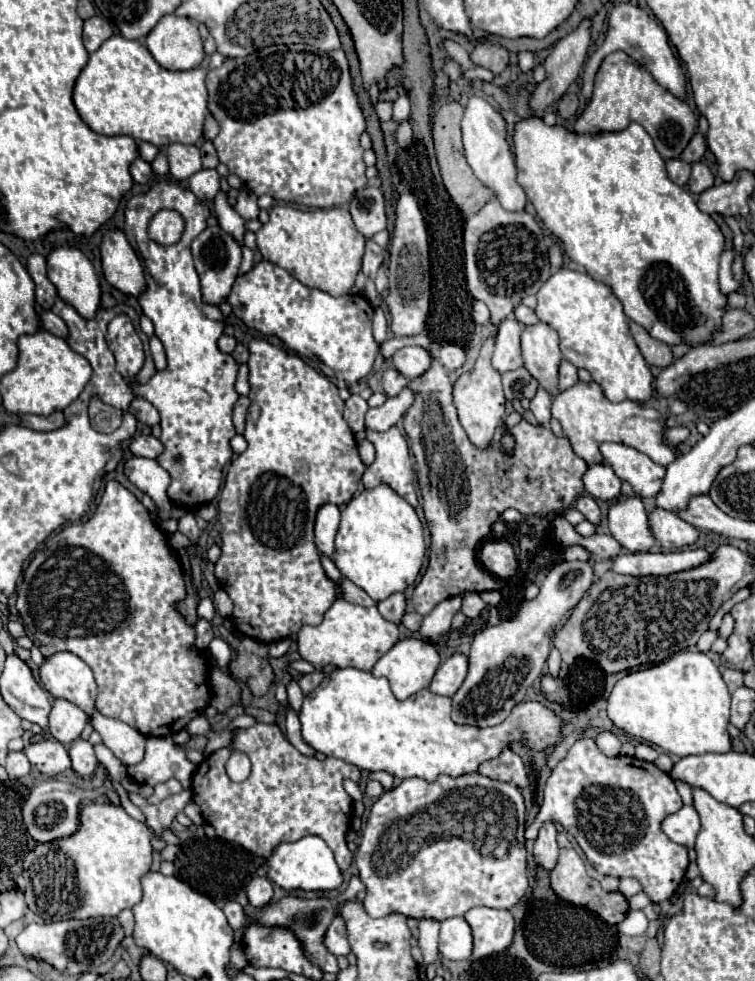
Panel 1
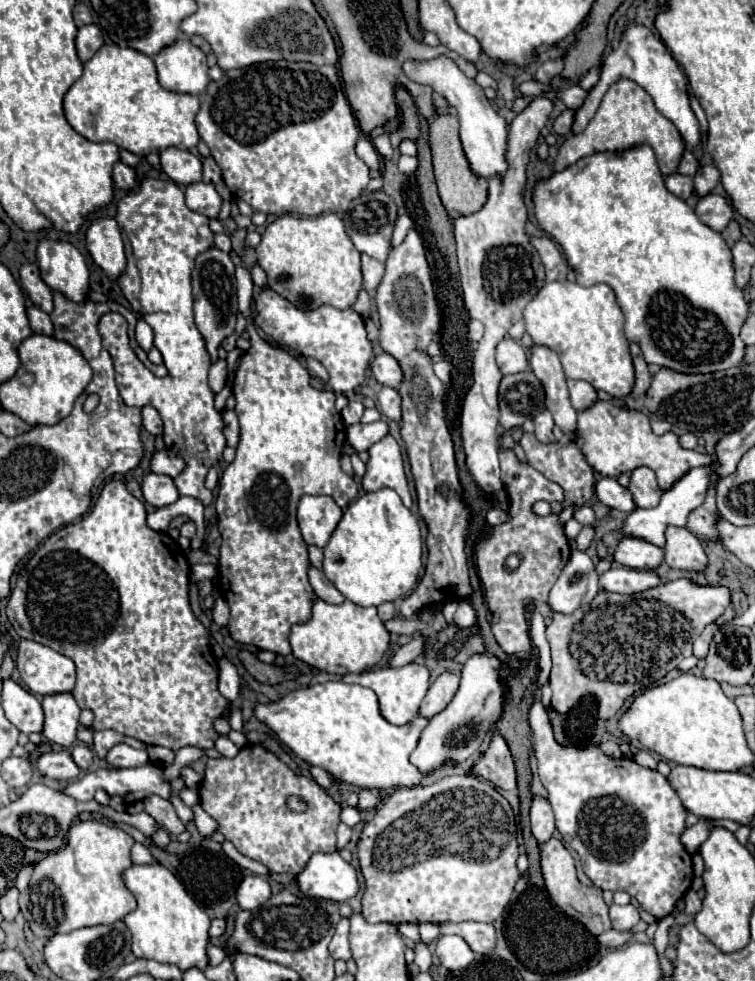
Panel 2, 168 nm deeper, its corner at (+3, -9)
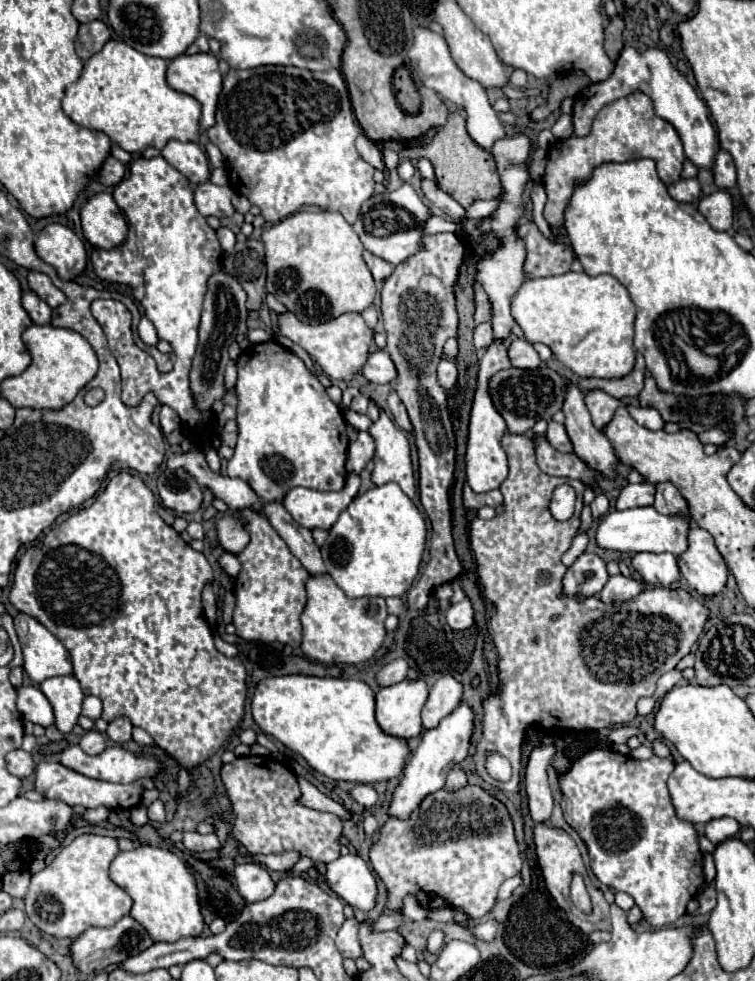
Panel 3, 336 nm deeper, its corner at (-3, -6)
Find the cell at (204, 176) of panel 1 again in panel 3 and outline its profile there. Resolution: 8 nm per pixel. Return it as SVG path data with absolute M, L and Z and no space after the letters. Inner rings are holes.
M210 181L198 185L198 189L194 191L194 201L196 201L196 207L198 211L208 217L208 215L214 215L218 219L224 219L224 217L232 217L234 215L234 207L232 207L232 187L220 187L220 185L214 185Z

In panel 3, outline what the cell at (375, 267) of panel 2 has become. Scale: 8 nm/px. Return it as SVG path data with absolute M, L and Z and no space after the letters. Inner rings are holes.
M364 251L364 261L366 261L368 269L372 271L376 283L382 283L382 281L394 271L394 265L392 265L392 263L388 263L388 261L376 257L376 255L370 253L370 251Z

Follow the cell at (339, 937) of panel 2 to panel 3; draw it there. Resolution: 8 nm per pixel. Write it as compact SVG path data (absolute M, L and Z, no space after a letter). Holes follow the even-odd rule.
M346 919L344 925L338 931L336 937L336 947L342 953L342 957L350 957L350 959L358 959L362 955L360 949L360 941L358 941L358 921L356 919Z

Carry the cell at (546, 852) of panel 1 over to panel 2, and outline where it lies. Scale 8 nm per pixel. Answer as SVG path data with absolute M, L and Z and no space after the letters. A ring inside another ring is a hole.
M534 798L530 808L530 822L532 822L532 834L538 840L538 844L544 844L552 838L556 826L554 826L554 814L544 798Z

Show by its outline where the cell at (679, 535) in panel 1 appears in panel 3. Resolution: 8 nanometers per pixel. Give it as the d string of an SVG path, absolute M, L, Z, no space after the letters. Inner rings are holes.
M692 525L688 531L688 551L678 557L678 567L698 595L710 599L724 593L728 565L720 555L714 537L698 525Z

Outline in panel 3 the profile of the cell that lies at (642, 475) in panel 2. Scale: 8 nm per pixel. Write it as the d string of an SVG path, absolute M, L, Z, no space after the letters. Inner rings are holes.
M658 483L656 485L656 501L654 509L662 515L684 515L690 523L694 521L688 509L686 499L680 495L680 491L672 483Z

